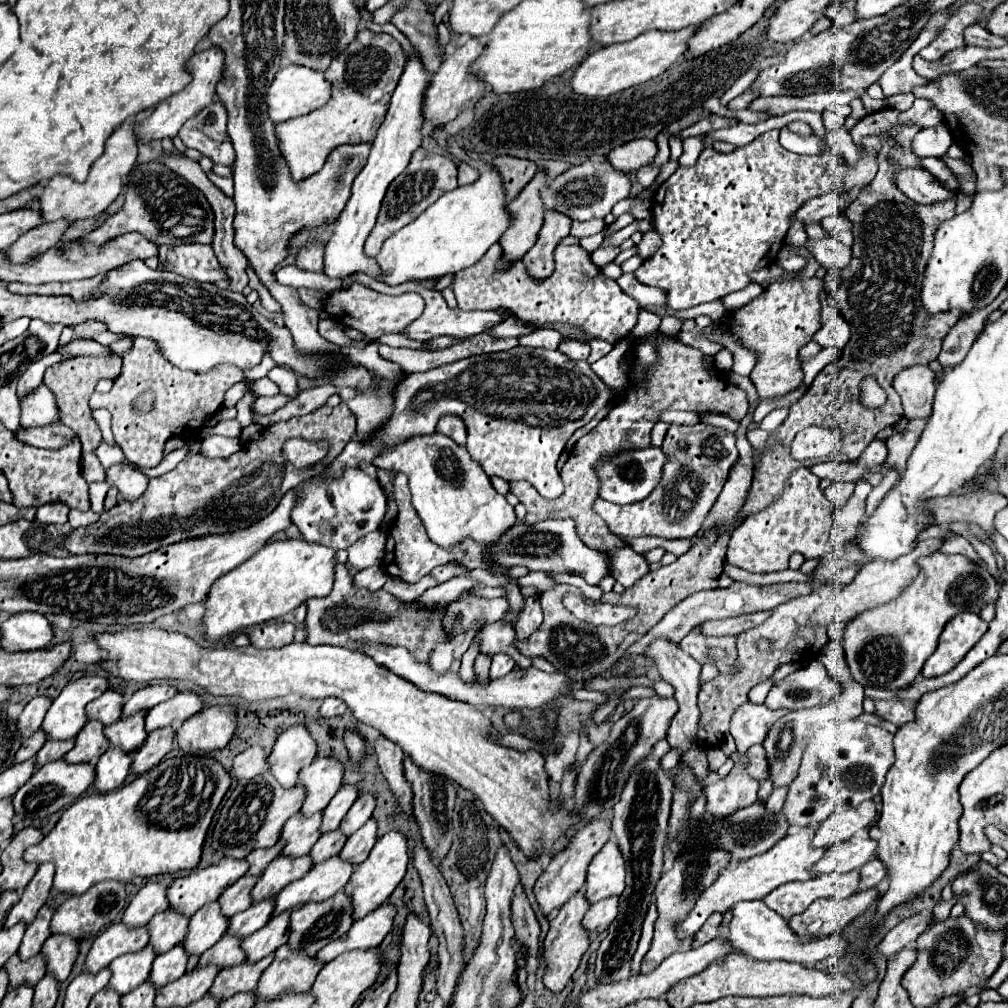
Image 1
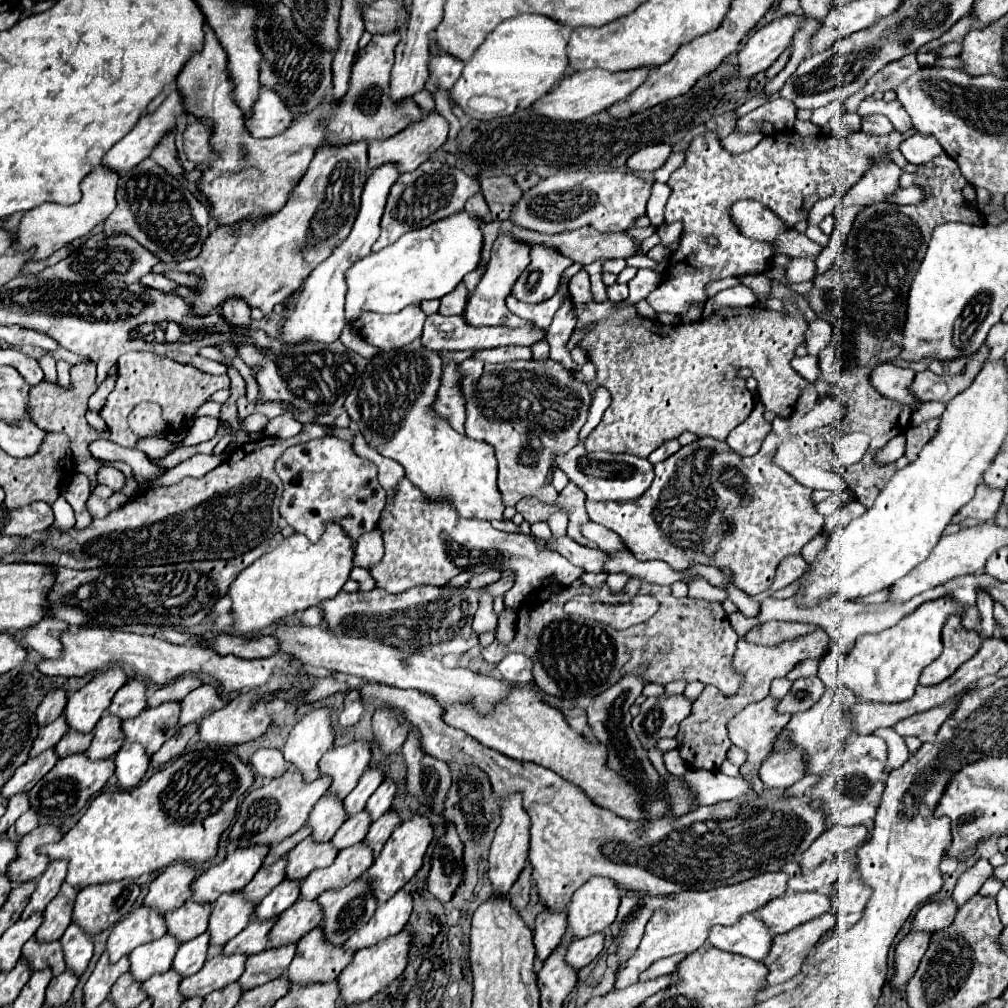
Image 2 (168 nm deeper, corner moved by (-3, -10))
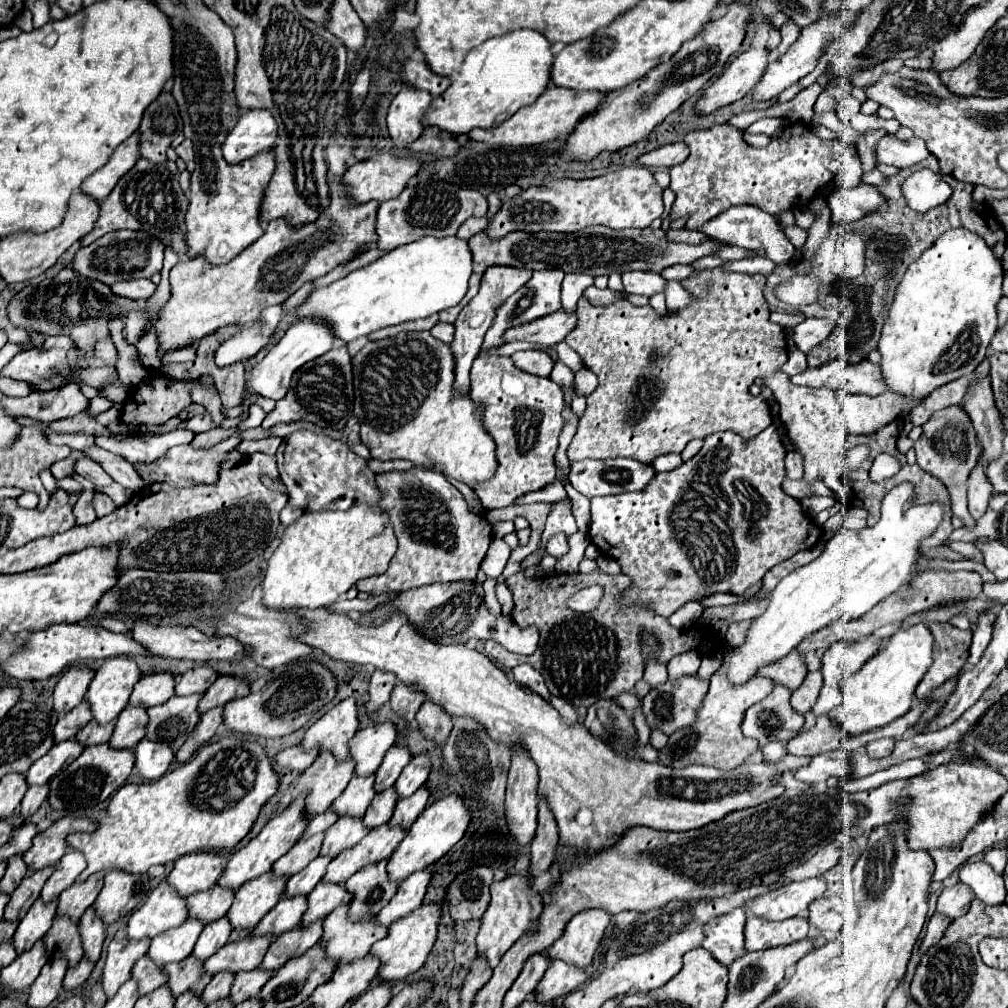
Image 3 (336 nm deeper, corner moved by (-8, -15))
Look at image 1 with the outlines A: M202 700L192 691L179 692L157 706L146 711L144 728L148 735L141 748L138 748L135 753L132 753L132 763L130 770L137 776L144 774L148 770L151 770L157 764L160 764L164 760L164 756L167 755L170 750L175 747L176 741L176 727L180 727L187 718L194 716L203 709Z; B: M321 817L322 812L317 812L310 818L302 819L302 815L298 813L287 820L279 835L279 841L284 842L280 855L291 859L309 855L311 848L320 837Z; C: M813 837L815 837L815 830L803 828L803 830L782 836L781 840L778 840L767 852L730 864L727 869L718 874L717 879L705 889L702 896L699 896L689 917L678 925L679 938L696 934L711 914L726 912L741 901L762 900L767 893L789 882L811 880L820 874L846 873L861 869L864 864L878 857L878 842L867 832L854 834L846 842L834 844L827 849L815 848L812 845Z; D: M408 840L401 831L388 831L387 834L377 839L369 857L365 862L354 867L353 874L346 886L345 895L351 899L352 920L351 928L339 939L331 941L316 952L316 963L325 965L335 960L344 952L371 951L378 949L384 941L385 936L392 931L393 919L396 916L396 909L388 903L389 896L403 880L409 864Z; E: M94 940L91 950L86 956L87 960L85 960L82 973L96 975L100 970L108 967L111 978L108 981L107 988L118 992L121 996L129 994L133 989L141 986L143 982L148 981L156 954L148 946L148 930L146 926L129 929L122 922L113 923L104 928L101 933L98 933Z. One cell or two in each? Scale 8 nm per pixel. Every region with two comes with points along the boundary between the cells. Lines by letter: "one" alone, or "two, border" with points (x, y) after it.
A: two, border (175, 727), (173, 725), (163, 728), (159, 727), (148, 733)
B: one
C: two, border (827, 849), (813, 866), (812, 869), (817, 875)
D: two, border (387, 903), (384, 902), (361, 919), (354, 921)
E: two, border (147, 945), (137, 951), (119, 956), (107, 966)

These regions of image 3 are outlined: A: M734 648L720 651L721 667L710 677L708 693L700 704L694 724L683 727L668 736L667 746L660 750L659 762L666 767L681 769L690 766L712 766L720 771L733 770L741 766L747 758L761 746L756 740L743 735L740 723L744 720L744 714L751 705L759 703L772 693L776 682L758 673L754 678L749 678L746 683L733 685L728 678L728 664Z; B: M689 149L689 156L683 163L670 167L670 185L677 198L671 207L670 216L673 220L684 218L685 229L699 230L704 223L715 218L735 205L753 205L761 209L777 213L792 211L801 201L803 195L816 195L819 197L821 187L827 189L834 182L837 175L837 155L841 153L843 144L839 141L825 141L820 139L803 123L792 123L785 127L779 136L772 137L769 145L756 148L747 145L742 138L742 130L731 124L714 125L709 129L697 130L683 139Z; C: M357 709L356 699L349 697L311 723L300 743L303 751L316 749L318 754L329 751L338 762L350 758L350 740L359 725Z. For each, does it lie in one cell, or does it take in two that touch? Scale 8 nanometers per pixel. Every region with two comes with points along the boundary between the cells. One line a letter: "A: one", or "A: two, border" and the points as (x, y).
A: one
B: one
C: one

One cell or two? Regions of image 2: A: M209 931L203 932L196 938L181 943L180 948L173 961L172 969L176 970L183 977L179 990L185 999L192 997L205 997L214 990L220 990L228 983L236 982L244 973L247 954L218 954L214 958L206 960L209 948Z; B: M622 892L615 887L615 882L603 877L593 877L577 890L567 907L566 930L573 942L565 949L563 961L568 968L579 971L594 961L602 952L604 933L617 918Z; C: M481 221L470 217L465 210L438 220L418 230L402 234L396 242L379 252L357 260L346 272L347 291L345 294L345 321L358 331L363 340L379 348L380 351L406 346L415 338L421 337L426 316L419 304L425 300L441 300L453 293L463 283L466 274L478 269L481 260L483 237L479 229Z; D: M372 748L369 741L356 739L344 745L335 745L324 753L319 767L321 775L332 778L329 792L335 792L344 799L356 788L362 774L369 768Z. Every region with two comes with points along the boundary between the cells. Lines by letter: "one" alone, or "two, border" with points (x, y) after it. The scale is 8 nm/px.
A: two, border (206, 960), (194, 973), (183, 978)
B: two, border (603, 933), (592, 933), (573, 941)
C: two, border (418, 305), (408, 305), (396, 313), (365, 312), (352, 325)
D: one

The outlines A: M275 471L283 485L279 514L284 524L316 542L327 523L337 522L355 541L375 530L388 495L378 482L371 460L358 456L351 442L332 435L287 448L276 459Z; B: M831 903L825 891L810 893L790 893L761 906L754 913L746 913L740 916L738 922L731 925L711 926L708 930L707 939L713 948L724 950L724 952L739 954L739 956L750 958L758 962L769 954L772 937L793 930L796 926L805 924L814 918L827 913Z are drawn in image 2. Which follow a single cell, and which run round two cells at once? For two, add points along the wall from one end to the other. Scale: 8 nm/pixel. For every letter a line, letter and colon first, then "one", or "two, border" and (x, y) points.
A: one
B: two, border (752, 915), (763, 924), (773, 935)

